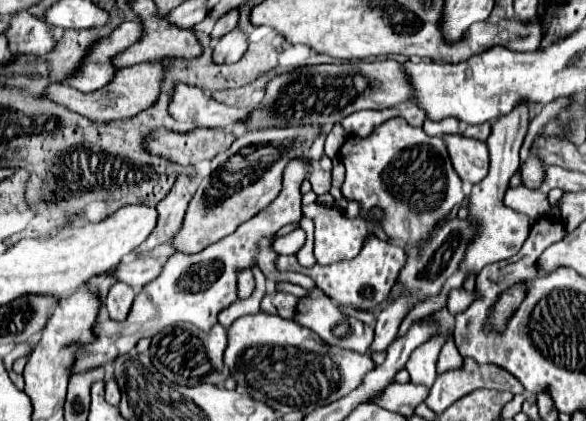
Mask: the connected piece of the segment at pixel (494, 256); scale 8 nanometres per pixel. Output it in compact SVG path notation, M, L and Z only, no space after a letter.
M520 105L516 107L512 113L500 117L494 127L492 127L492 133L486 141L488 149L490 149L490 173L486 179L482 179L480 183L474 185L472 189L472 195L468 197L468 207L470 207L470 213L472 217L482 225L482 231L480 235L474 239L474 243L468 247L466 251L466 259L462 261L460 269L446 281L442 293L436 297L436 299L426 299L430 307L434 307L434 311L438 311L440 307L446 305L446 295L450 289L454 287L460 287L464 283L464 277L468 273L478 273L482 267L486 267L488 263L498 263L498 261L504 261L504 259L510 259L514 257L520 247L524 245L528 233L530 233L530 227L532 227L532 221L528 215L524 213L518 213L518 211L512 211L508 209L504 203L502 203L502 197L508 189L508 179L516 173L518 169L518 151L522 147L522 141L526 137L526 131L528 131L528 123L530 123L530 117L528 117L528 107L526 105Z

